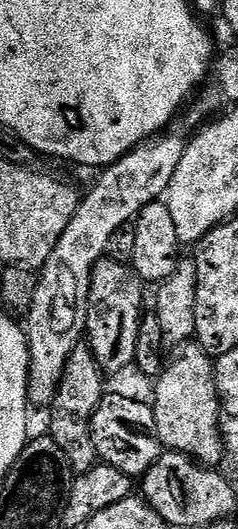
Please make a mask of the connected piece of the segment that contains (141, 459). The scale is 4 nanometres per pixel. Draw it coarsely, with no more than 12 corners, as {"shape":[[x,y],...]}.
{"shape":[[109,395],[92,415],[101,464],[142,477],[162,454],[151,406]]}

